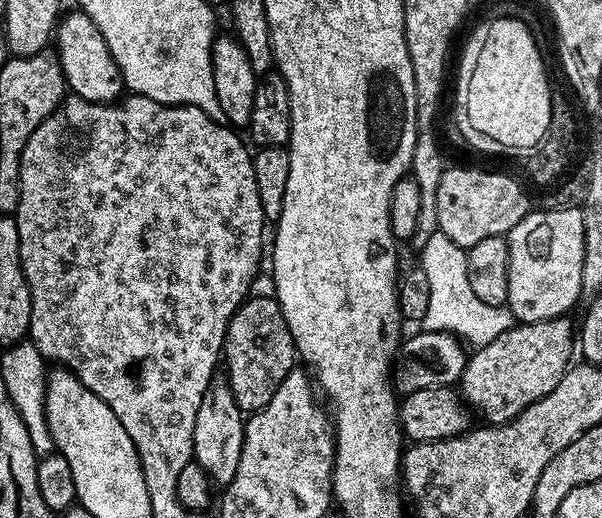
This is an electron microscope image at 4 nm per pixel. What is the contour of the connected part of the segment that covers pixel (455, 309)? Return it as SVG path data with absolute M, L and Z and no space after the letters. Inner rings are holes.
M440 231L425 237L423 244L426 245L422 248L420 266L424 274L428 274L428 286L432 289L432 299L428 301L428 314L424 314L420 321L425 331L451 332L467 345L482 348L488 342L492 342L492 338L504 334L504 330L514 327L516 321L509 307L488 306L488 302L480 302L480 298L472 294L472 286L468 286L466 249L456 246L452 238Z

